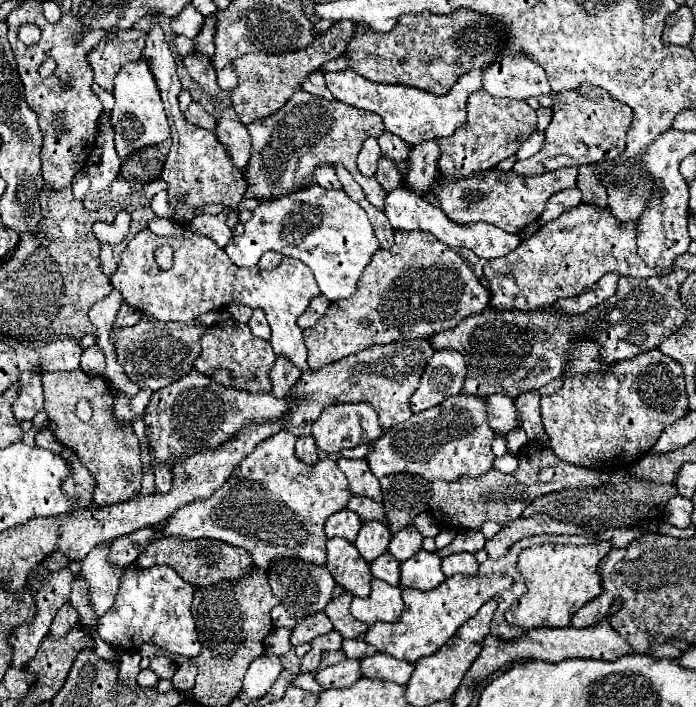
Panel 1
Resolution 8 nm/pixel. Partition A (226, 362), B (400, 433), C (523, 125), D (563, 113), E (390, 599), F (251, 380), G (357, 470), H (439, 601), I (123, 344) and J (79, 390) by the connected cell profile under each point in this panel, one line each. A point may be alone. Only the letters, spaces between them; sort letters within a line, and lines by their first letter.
A F
B
C
D
E
G
H
I
J

